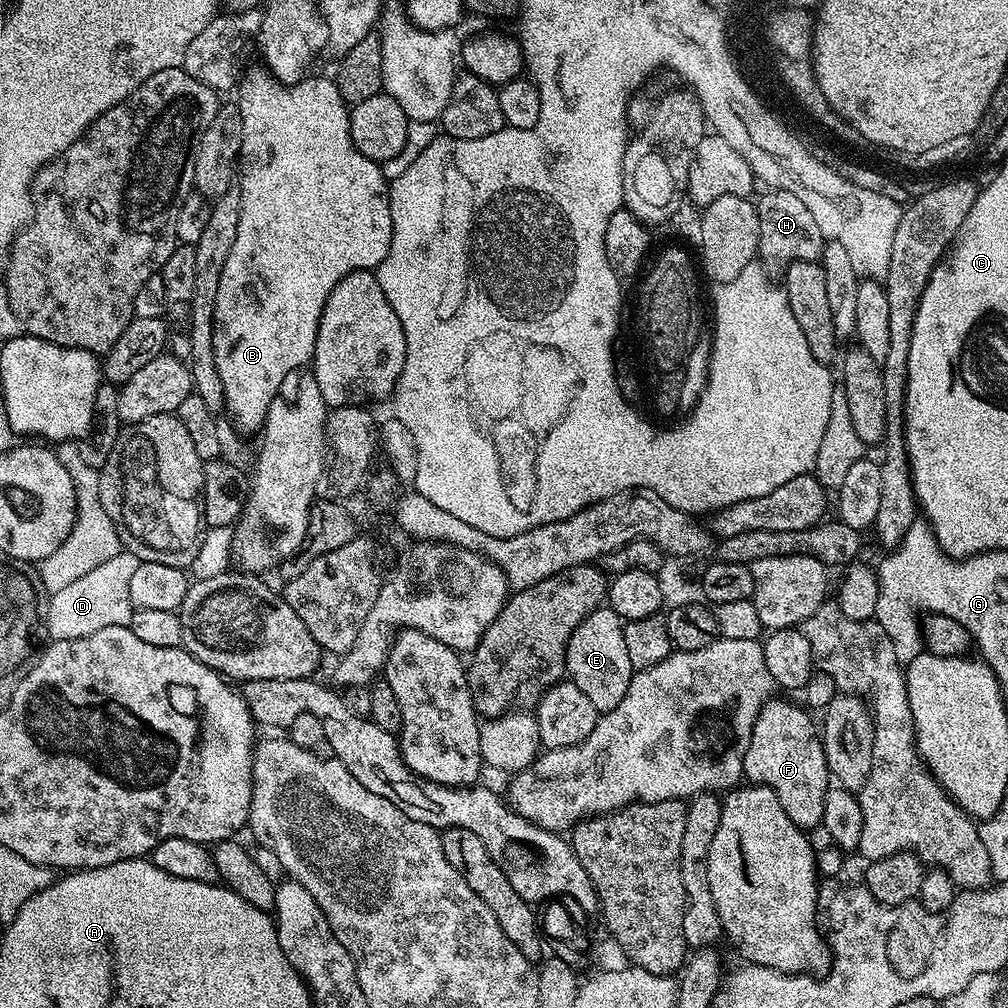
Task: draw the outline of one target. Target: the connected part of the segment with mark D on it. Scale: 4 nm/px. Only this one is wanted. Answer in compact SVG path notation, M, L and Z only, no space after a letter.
M121 551L102 566L71 582L60 592L49 597L46 622L53 641L86 638L106 626L125 626L134 611L130 602L130 577L134 575L138 561L128 552Z

